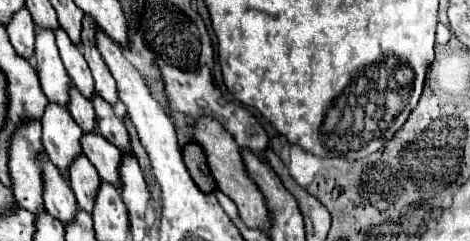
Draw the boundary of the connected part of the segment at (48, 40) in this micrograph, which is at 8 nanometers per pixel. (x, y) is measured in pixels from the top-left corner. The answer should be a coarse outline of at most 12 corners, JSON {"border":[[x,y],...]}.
{"border":[[36,29],[38,77],[48,101],[68,103],[70,77],[54,33]]}

